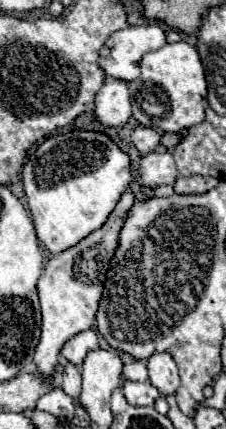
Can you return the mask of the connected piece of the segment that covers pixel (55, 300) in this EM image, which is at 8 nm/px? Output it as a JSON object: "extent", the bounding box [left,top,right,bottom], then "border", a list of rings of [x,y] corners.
{"extent":[33,190,135,378],"border":[[[127,190],[121,196],[121,202],[115,206],[115,210],[111,212],[111,216],[107,218],[107,222],[97,228],[95,232],[91,232],[87,238],[83,238],[79,244],[71,246],[69,250],[63,250],[59,254],[55,254],[39,282],[37,282],[37,290],[39,290],[39,302],[41,302],[41,316],[43,316],[43,326],[41,326],[41,340],[37,344],[33,362],[35,368],[41,376],[45,378],[53,378],[55,376],[55,366],[59,364],[57,356],[61,352],[61,346],[73,338],[75,334],[93,328],[95,324],[95,314],[97,314],[97,306],[99,306],[99,298],[103,292],[103,282],[107,276],[107,268],[109,268],[109,260],[115,254],[117,248],[117,240],[119,240],[119,230],[123,226],[125,214],[131,208],[131,204],[135,202],[135,194],[131,190]]]}

